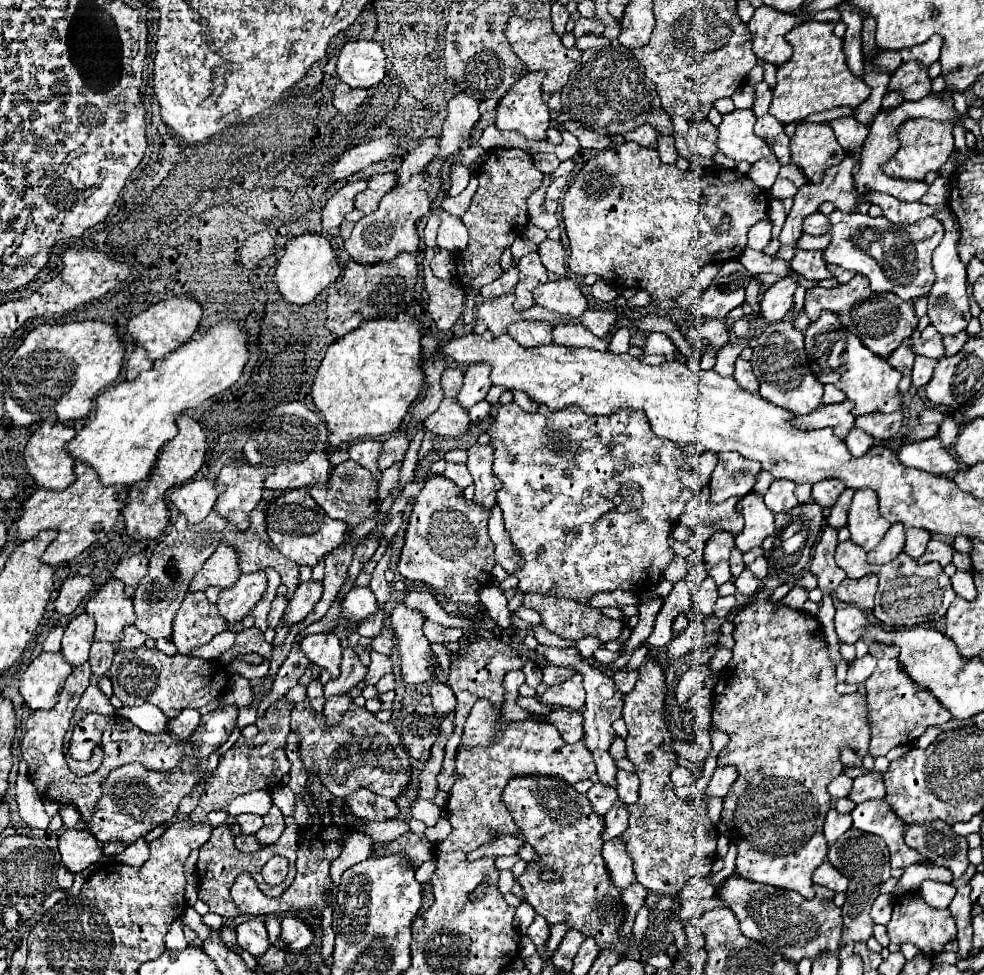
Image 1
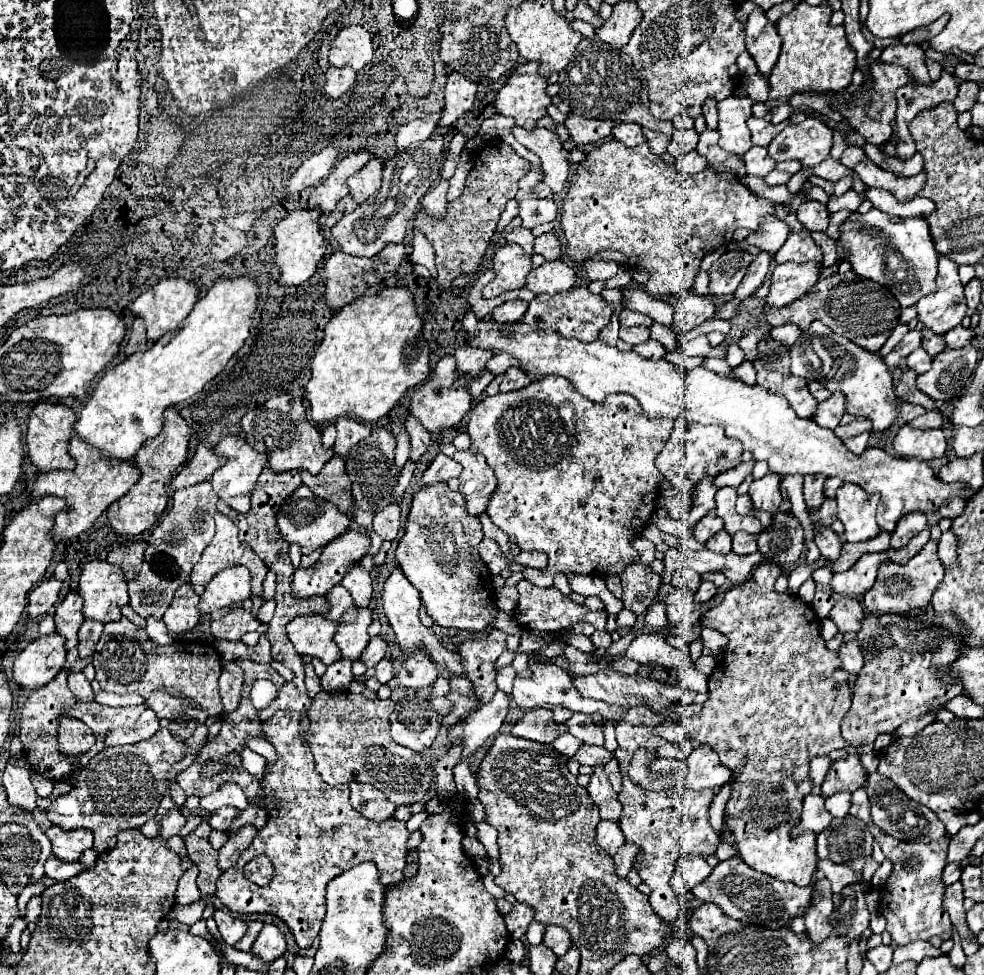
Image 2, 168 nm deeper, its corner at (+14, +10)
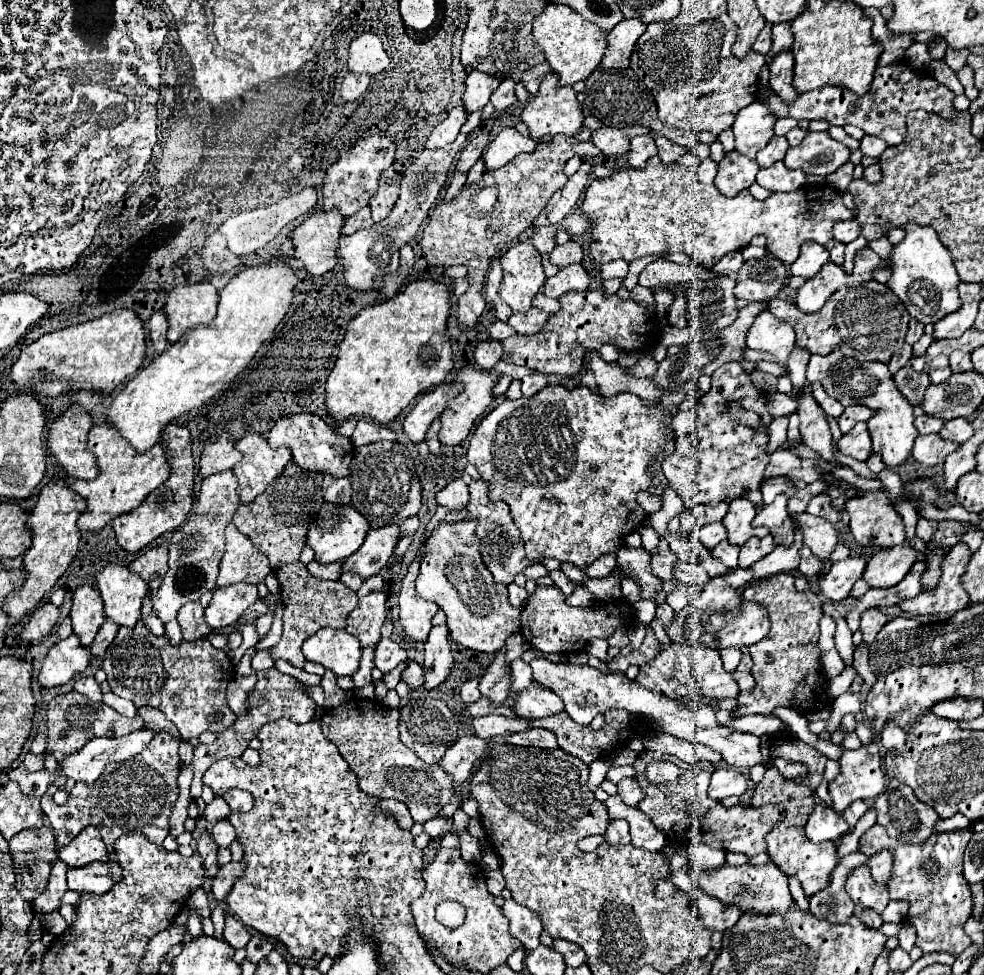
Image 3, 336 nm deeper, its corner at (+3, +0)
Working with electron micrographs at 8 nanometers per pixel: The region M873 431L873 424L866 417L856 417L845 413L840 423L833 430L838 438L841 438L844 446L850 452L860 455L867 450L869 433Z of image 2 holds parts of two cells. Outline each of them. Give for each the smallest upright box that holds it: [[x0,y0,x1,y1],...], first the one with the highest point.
[[833,413,873,440],[841,432,869,455]]

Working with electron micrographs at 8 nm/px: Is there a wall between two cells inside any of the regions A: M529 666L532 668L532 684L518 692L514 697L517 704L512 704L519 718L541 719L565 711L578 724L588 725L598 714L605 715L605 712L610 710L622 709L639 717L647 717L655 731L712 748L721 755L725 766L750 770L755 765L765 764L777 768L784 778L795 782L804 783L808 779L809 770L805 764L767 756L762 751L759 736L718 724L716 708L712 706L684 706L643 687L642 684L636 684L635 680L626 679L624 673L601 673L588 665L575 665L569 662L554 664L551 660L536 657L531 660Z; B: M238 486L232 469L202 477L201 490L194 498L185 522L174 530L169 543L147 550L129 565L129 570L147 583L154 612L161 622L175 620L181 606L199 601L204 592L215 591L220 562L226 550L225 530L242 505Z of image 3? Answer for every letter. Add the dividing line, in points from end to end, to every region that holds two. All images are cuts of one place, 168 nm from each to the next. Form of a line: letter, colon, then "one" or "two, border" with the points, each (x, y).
A: two, border (532, 682), (537, 682), (541, 686), (549, 688), (562, 701), (564, 710)
B: two, border (167, 544), (167, 570), (157, 589), (151, 592)

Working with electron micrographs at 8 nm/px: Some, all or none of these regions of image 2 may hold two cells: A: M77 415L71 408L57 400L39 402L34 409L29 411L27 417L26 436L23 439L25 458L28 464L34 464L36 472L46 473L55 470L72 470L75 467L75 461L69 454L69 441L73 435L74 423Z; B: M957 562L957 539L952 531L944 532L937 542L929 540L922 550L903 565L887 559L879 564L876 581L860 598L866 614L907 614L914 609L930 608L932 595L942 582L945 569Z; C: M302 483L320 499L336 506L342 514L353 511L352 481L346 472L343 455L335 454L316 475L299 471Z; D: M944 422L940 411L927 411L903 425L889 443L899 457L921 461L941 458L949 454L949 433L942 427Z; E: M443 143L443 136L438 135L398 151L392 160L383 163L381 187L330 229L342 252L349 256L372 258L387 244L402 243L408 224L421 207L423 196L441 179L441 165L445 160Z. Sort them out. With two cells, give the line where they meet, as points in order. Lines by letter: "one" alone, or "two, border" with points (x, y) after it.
A: one
B: two, border (937, 541), (937, 557), (945, 568)
C: one
D: two, border (906, 424), (914, 428), (941, 427)
E: one

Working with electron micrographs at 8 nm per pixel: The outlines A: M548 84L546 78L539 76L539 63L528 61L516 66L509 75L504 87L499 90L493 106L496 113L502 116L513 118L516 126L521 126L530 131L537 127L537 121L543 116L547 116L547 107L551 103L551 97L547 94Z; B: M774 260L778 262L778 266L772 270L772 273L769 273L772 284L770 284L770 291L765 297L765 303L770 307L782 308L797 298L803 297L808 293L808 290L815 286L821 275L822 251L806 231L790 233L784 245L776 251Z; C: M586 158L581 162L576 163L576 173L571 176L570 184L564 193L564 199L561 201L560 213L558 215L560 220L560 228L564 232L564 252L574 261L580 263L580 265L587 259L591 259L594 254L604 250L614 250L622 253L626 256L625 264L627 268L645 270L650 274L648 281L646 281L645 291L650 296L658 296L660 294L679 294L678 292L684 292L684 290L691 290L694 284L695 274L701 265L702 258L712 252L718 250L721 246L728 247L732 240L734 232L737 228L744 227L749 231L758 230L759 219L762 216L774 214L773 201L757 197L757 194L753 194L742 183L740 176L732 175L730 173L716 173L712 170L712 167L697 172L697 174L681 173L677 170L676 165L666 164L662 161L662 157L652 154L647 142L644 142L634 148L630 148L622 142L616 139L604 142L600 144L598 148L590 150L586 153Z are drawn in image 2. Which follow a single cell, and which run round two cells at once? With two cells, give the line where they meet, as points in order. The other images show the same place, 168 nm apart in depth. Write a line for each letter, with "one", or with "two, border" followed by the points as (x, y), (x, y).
A: one
B: two, border (778, 264), (788, 260), (798, 263), (813, 260), (821, 264)
C: one

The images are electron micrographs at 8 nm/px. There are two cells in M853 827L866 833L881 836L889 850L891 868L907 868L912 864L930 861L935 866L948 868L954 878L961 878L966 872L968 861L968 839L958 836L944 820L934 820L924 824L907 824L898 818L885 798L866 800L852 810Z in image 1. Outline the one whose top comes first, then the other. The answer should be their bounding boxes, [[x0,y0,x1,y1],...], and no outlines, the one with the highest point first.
[[852,798,926,868],[903,820,968,878]]

